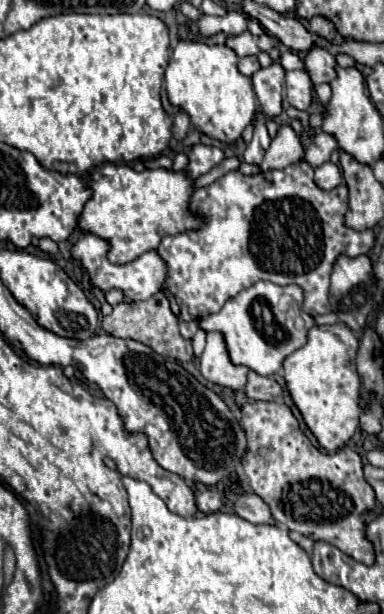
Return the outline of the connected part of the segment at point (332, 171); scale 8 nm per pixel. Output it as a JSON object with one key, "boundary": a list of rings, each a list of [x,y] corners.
{"boundary":[[[326,162],[326,164],[322,164],[322,166],[316,168],[314,182],[322,190],[334,190],[336,186],[342,184],[342,172],[340,172],[340,168],[336,164]]]}

